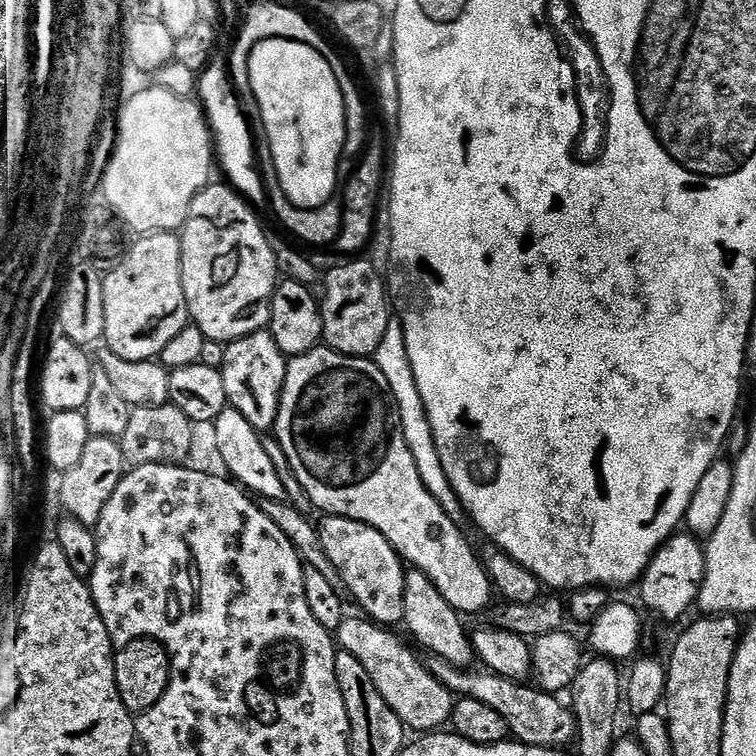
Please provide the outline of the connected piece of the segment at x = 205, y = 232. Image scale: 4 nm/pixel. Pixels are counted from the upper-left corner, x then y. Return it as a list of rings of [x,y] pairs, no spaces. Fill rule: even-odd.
[[[209,183],[207,188],[203,188],[196,195],[188,211],[188,220],[179,233],[180,245],[182,246],[182,290],[186,294],[186,306],[188,307],[188,315],[191,323],[196,324],[198,330],[202,330],[204,339],[231,342],[241,340],[244,336],[249,336],[269,327],[272,296],[275,294],[278,285],[278,269],[276,267],[276,259],[274,258],[274,250],[270,250],[269,233],[264,233],[264,228],[260,225],[259,218],[248,209],[249,201],[241,196],[239,192],[229,187],[227,183],[224,183],[225,185],[216,183]]]

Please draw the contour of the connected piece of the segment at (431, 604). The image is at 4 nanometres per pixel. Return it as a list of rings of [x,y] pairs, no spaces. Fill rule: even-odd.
[[[415,570],[405,571],[406,578],[406,614],[404,615],[403,627],[408,628],[408,632],[428,651],[428,654],[442,658],[446,662],[450,662],[455,668],[473,667],[476,660],[476,652],[472,649],[472,637],[469,629],[464,629],[461,613],[454,610],[454,606],[450,606],[450,602],[446,602],[446,598],[442,598],[442,593],[438,591],[438,586],[434,586],[434,582],[430,582],[430,578],[426,578],[426,574]]]

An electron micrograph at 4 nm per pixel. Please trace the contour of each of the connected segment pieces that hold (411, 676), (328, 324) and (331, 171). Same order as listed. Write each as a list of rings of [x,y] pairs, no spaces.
[[[349,615],[342,622],[338,631],[339,647],[345,652],[354,654],[354,658],[362,662],[362,667],[365,668],[366,674],[370,674],[374,687],[378,689],[378,694],[386,698],[386,706],[390,706],[390,710],[398,714],[405,729],[412,731],[413,728],[416,734],[431,734],[443,729],[452,719],[454,693],[438,678],[434,678],[427,663],[423,659],[420,661],[392,633],[395,631],[367,618],[356,616]]]
[[[352,258],[340,262],[337,268],[332,268],[322,280],[324,298],[319,305],[321,326],[323,328],[323,343],[341,352],[344,356],[375,357],[378,342],[386,334],[390,323],[390,297],[386,287],[385,277],[364,258]]]
[[[269,43],[255,47],[255,50],[247,87],[260,107],[261,125],[272,132],[272,152],[276,152],[274,163],[280,164],[280,180],[284,180],[284,188],[288,188],[288,196],[292,196],[296,204],[320,204],[328,192],[338,191],[336,175],[342,171],[342,165],[336,161],[336,156],[345,154],[344,103],[342,90],[338,90],[338,78],[334,78],[334,70],[329,70],[324,60],[316,56],[318,48]]]

